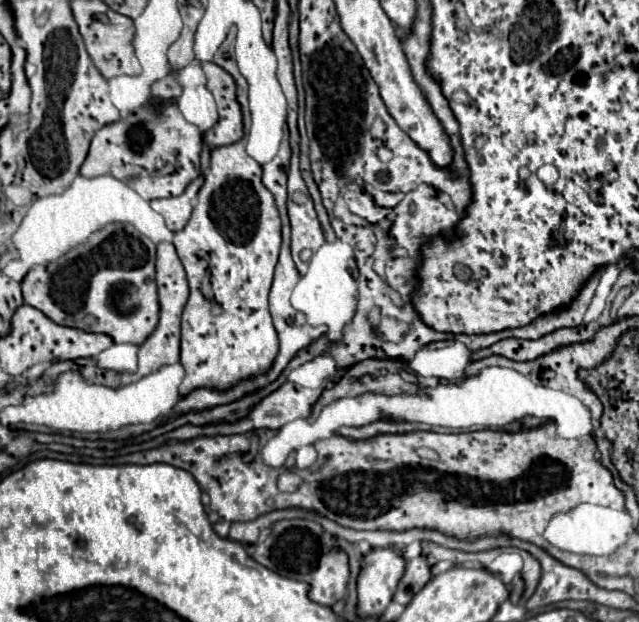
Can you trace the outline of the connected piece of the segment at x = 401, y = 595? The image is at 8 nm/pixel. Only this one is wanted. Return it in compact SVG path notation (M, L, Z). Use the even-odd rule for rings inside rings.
M417 557L405 565L405 575L399 581L399 587L393 595L393 601L399 605L407 605L413 595L431 579L431 567L427 565L425 557Z

